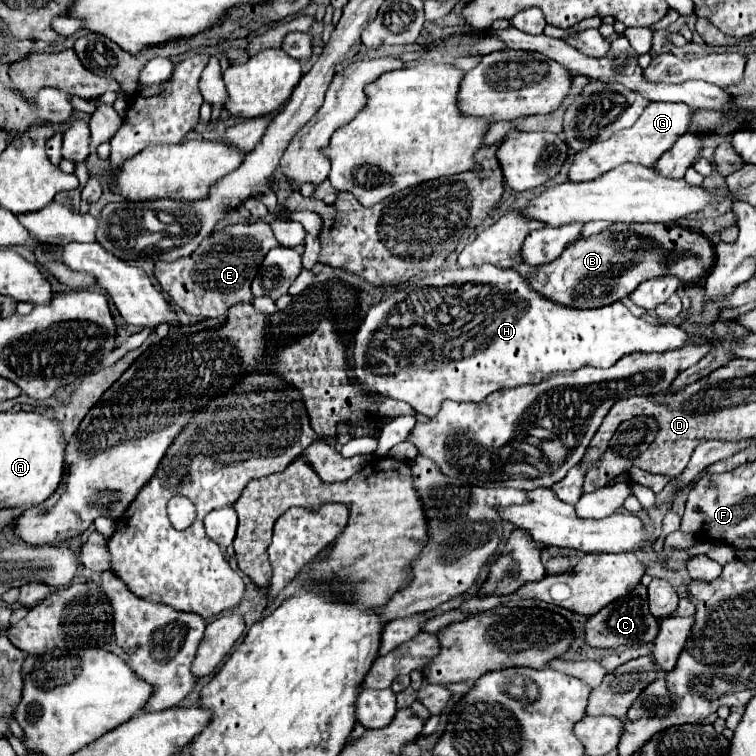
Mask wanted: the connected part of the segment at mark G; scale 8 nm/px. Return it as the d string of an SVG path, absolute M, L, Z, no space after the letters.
M652 102L650 106L644 108L642 116L632 128L616 132L610 140L604 142L594 142L590 148L578 152L574 156L574 162L568 170L568 178L572 182L584 182L584 180L594 180L600 174L626 164L634 162L640 166L654 166L656 160L674 146L674 142L688 130L690 124L690 108L686 104L674 104L674 102Z

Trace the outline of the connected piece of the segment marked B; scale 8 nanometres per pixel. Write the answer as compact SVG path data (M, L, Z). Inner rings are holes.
M612 224L610 230L600 232L600 236L590 238L578 238L574 244L570 244L562 256L552 260L550 264L538 266L526 280L530 282L532 290L538 290L544 298L550 298L552 302L558 302L562 306L570 308L602 308L606 304L618 302L632 294L632 290L644 282L658 276L678 276L684 284L698 282L706 276L706 272L714 266L714 248L698 232L692 232L688 228L676 226L676 224Z

